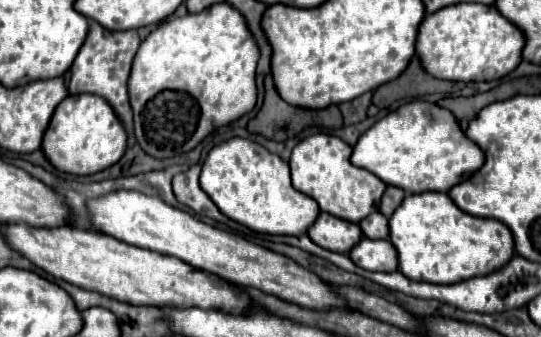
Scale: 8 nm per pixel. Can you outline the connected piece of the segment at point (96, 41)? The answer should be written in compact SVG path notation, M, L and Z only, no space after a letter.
M90 21L90 31L86 37L86 43L82 45L82 51L76 57L76 63L70 67L70 93L96 93L104 97L114 111L124 121L124 127L128 131L128 147L134 145L134 121L132 121L132 107L128 101L128 77L132 59L140 47L140 35L136 29L130 31L108 31L100 23Z

